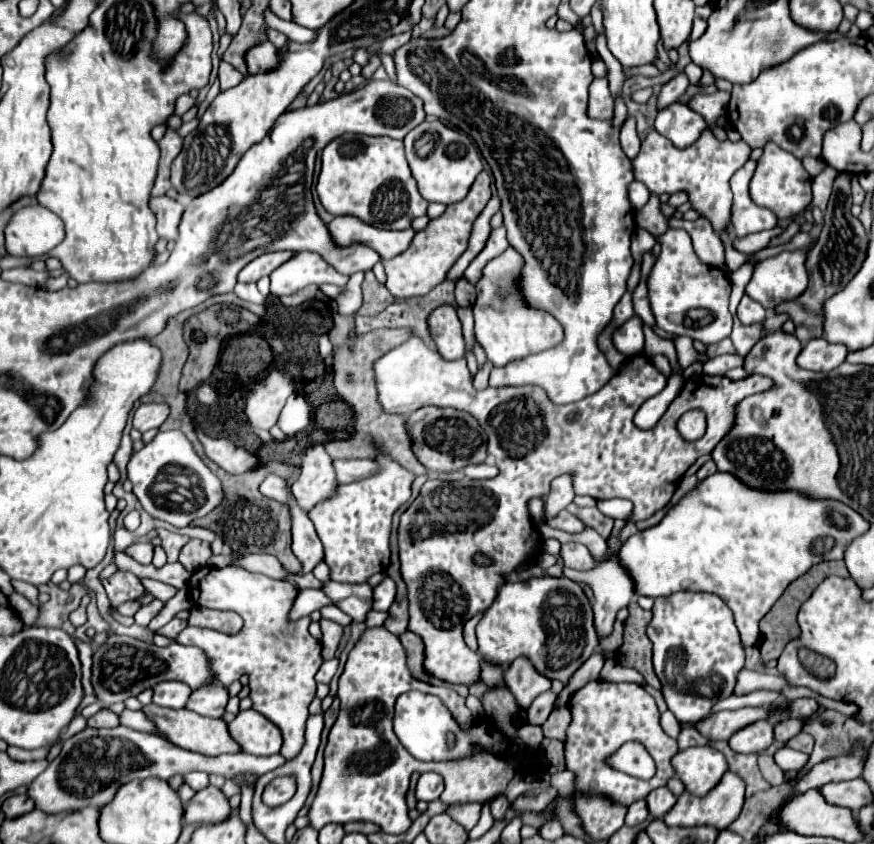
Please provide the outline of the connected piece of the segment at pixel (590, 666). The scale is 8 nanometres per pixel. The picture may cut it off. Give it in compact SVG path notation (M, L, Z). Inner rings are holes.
M596 651L596 653L594 653L588 661L584 661L582 667L572 675L570 683L564 685L564 689L558 693L556 703L558 703L560 707L566 707L568 701L570 701L570 697L572 697L578 689L582 689L582 685L586 685L588 681L594 681L594 679L600 677L602 665L604 665L604 655L602 655L600 651Z

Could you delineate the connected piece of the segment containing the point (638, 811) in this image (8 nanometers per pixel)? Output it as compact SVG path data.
M636 801L634 805L628 807L628 815L626 815L626 825L634 827L634 825L640 825L642 821L646 821L648 817L648 807L646 807L646 801Z

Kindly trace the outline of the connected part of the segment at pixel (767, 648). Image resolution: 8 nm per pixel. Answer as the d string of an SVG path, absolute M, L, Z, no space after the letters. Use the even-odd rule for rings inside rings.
M824 561L824 563L818 563L814 565L808 573L804 573L802 577L798 577L784 593L782 597L774 603L774 607L770 609L770 613L766 613L766 617L762 617L760 621L760 633L762 633L762 645L760 645L760 653L762 653L762 659L764 661L770 661L770 659L778 659L784 645L792 639L796 639L800 635L800 629L798 629L798 623L796 623L796 615L798 615L798 609L800 605L812 595L812 591L830 575L840 575L840 577L848 577L848 569L846 569L846 563L844 561Z

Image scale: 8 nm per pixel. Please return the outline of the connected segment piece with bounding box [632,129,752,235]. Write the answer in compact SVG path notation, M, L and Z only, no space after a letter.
M706 129L696 143L692 143L690 147L684 147L684 149L674 147L670 139L662 137L662 135L656 133L656 131L650 131L650 133L646 135L646 139L642 141L640 153L632 159L632 169L634 169L634 179L640 181L640 183L644 183L650 193L656 193L656 195L660 195L660 193L672 195L672 193L678 193L678 191L688 193L688 201L690 201L692 209L698 211L700 217L708 219L708 221L712 223L714 231L716 231L718 235L722 235L724 231L730 231L732 191L730 191L728 181L730 181L732 173L738 171L738 169L750 159L750 151L752 151L752 149L750 149L744 141L736 141L736 143L734 143L734 141L718 141L718 139L710 133L710 129Z

